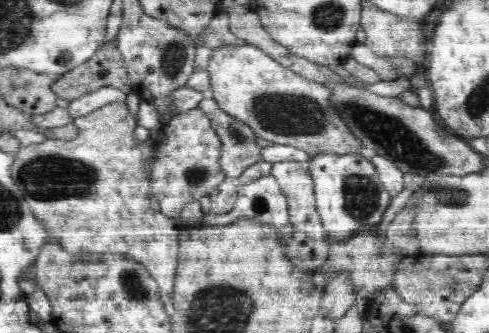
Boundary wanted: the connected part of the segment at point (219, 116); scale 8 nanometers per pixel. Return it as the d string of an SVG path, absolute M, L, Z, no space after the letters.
M211 95L199 108L209 118L220 141L219 165L224 174L239 177L245 168L262 160L264 147L258 144L258 133L250 123L224 111Z

